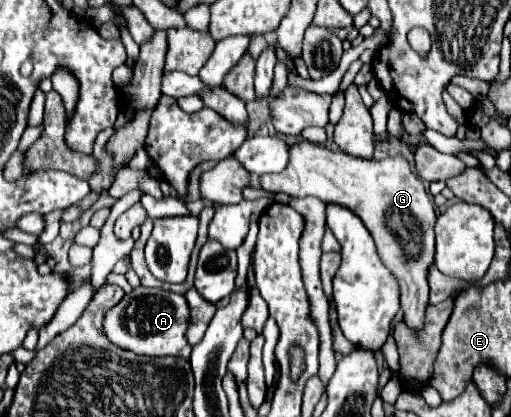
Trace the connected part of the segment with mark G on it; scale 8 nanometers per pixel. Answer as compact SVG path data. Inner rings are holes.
M298 141L288 147L288 167L274 175L260 175L260 187L266 193L318 197L324 203L340 203L358 215L370 231L382 263L398 279L404 321L412 329L424 323L424 309L428 305L426 271L434 263L436 211L422 179L402 155L380 161L358 159L342 151L330 151L318 143Z

